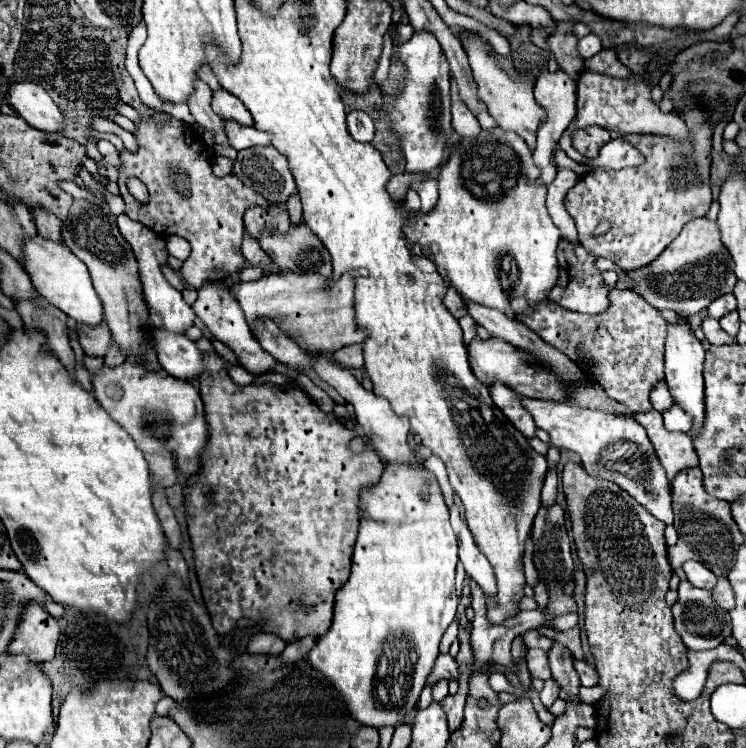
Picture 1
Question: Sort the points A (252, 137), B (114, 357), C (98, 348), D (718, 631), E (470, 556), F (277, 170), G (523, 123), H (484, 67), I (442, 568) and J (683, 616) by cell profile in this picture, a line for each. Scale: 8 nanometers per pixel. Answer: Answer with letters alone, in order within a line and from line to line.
A
B
C
D J
E
F
G H
I

